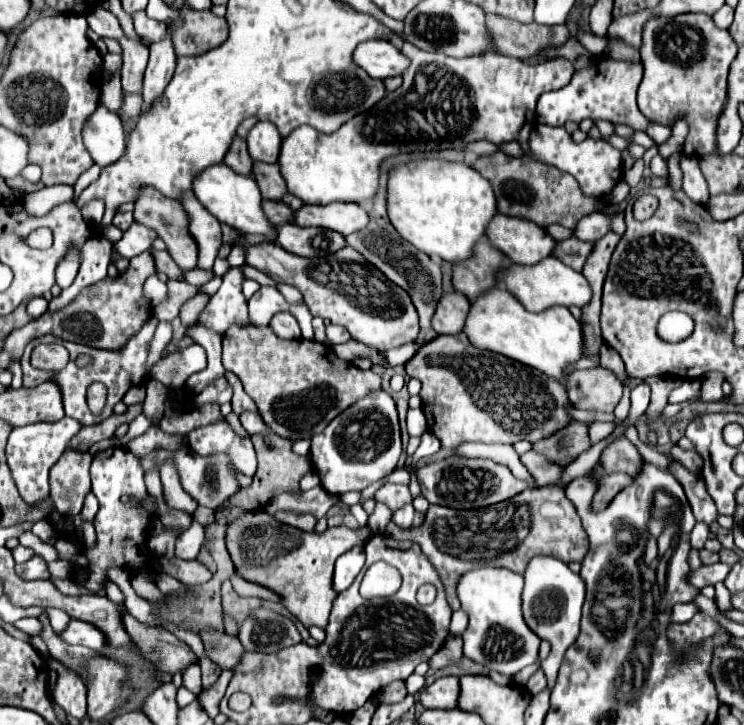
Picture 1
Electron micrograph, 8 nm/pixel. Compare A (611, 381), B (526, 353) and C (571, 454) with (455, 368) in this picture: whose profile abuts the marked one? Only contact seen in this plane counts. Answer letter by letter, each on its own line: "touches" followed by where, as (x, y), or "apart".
A: touches (566, 394)
B: touches (513, 359)
C: touches (553, 432)

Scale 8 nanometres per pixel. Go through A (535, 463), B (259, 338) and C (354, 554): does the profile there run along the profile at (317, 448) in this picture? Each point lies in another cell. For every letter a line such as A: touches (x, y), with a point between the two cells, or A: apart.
A: apart
B: touches (344, 410)
C: apart

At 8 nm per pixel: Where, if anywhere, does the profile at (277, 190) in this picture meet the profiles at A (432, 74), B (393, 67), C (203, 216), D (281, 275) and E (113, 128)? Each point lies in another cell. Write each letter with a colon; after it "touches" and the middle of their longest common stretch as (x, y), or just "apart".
A: touches (283, 176)
B: apart
C: apart
D: apart
E: apart

